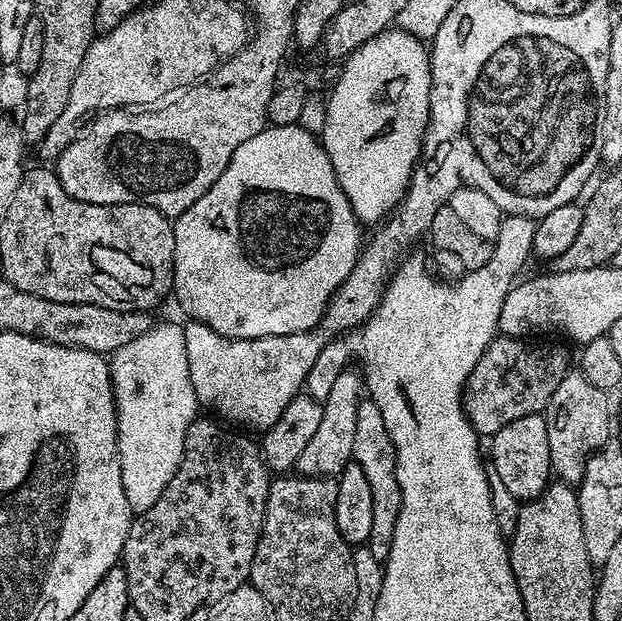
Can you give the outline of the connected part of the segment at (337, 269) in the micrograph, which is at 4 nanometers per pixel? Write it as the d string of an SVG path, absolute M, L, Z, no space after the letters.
M294 125L292 127L275 127L266 126L265 130L260 131L255 137L251 137L251 141L243 141L243 145L239 145L239 149L235 149L235 153L231 153L231 161L227 161L227 169L223 169L223 173L219 173L219 181L215 181L215 185L211 185L211 189L207 189L207 193L203 193L203 197L199 197L199 201L195 201L195 205L191 205L191 209L187 209L182 215L176 216L173 223L173 236L175 237L175 257L173 258L173 286L172 294L177 294L177 303L183 310L189 314L190 320L207 325L211 329L215 329L215 333L226 335L228 339L262 339L263 337L271 337L272 335L290 335L291 333L303 333L311 331L321 318L325 316L327 305L331 301L331 297L335 293L335 289L339 289L339 285L343 285L343 281L351 273L351 269L355 269L357 257L363 250L363 238L361 239L362 224L359 222L356 213L351 209L349 198L341 191L341 186L337 184L337 174L331 165L329 155L325 152L324 146L319 142L318 136L313 135L309 131L304 131L304 126Z

